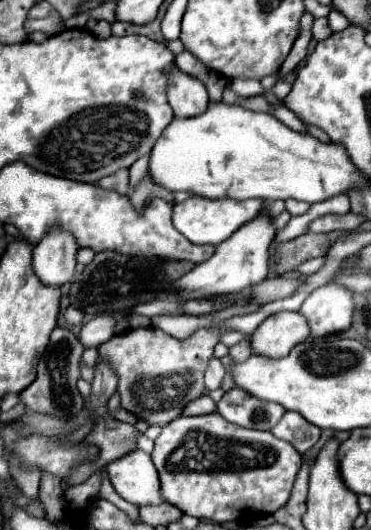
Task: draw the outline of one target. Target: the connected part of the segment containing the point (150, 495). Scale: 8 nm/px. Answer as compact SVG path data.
M141 449L121 457L119 461L109 463L107 473L115 491L125 501L137 507L165 503L165 497L161 495L159 473L151 457Z

